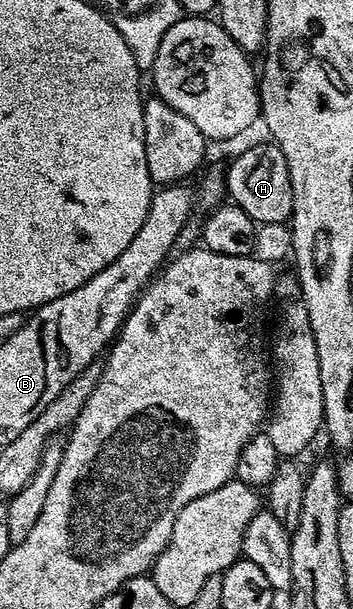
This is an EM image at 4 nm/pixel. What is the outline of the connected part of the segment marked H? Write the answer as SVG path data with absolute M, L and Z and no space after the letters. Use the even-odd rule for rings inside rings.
M266 142L267 144L255 144L252 148L247 148L235 161L231 164L231 172L226 177L229 189L230 203L241 206L241 210L245 210L245 214L249 214L249 218L253 218L256 225L268 224L269 222L288 223L293 210L293 186L289 178L289 166L285 162L285 154L275 145L274 142Z

